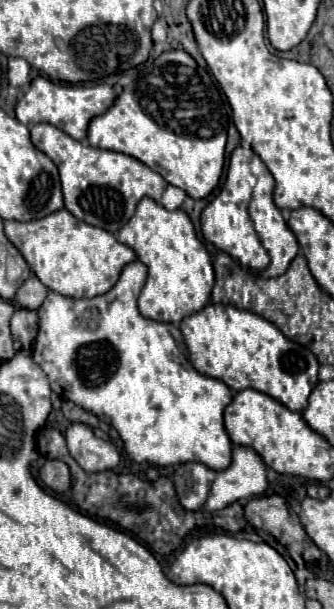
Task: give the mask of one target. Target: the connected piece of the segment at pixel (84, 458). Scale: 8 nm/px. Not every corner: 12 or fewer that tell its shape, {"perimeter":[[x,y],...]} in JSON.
{"perimeter":[[83,423],[67,433],[69,455],[87,471],[117,467],[113,443]]}

